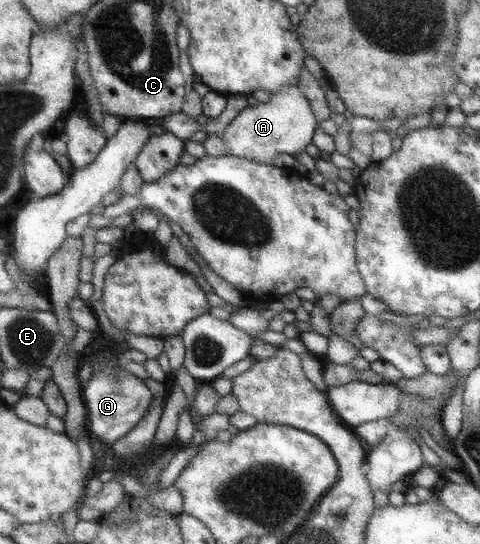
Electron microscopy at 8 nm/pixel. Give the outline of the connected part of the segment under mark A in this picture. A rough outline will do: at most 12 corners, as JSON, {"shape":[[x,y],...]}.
{"shape":[[299,87],[270,92],[220,134],[228,155],[272,165],[320,123]]}

